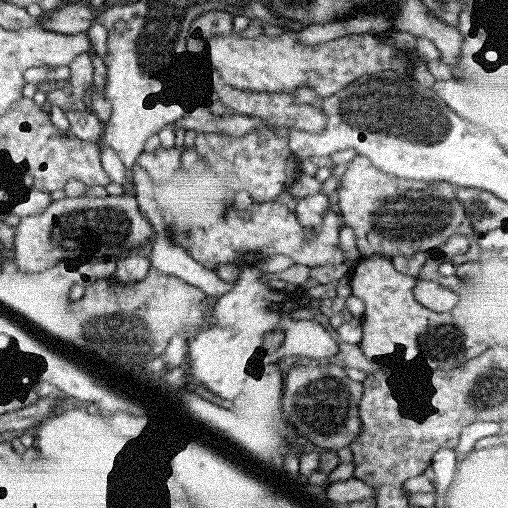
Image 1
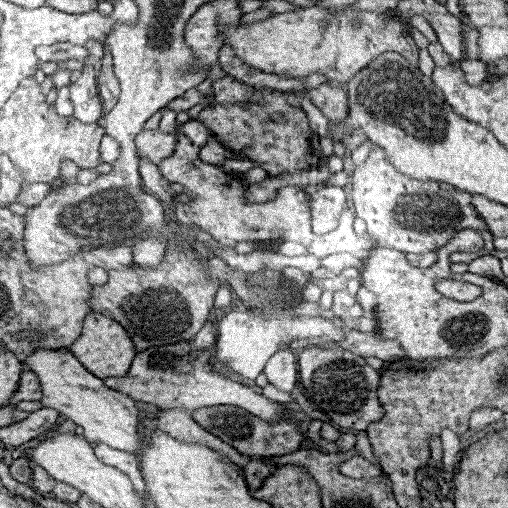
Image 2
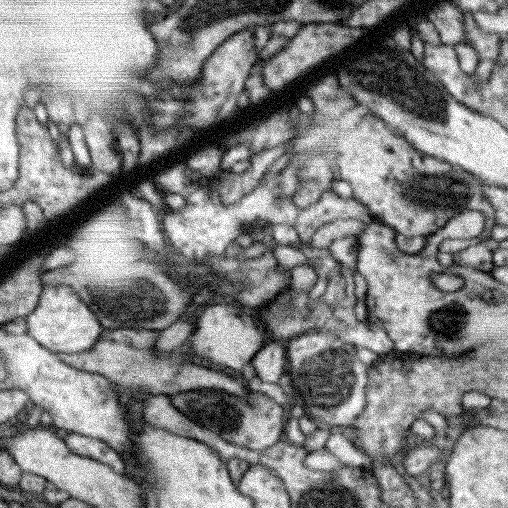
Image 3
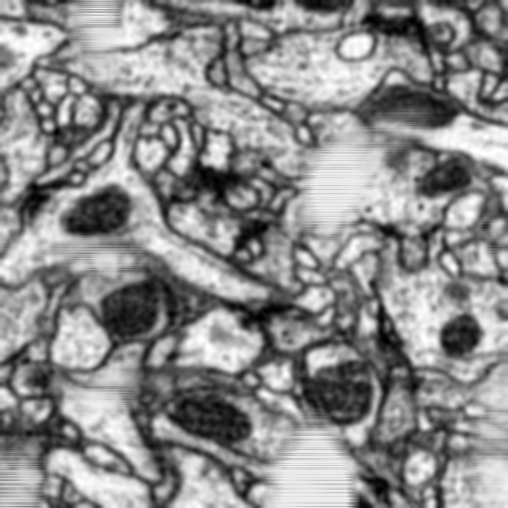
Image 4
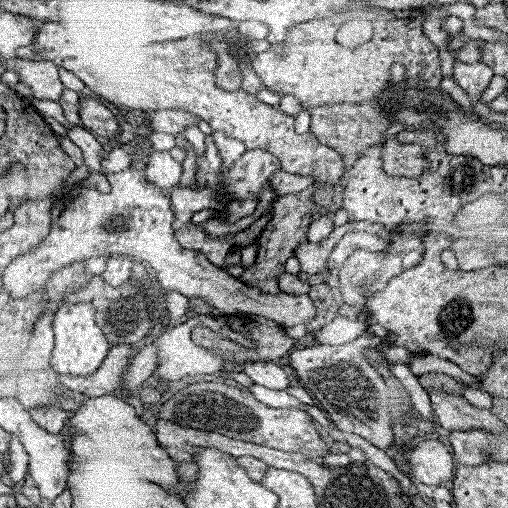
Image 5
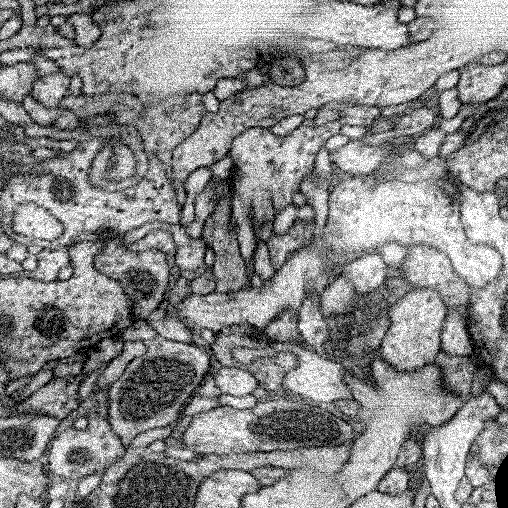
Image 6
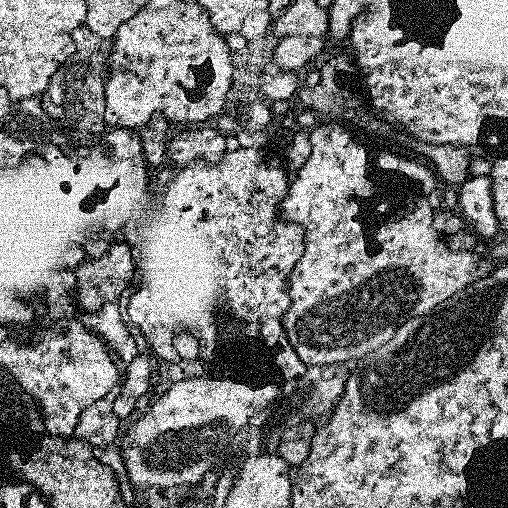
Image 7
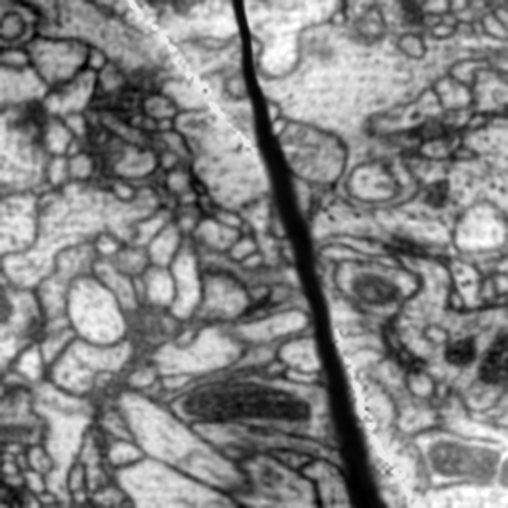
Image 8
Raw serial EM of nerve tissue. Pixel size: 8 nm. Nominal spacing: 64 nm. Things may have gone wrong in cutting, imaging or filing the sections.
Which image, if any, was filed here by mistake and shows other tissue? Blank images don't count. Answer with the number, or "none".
7

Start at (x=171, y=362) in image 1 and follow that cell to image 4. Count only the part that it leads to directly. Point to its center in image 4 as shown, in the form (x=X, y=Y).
(x=157, y=356)

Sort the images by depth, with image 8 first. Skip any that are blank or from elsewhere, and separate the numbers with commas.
8, 6, 5, 4, 3, 2, 1

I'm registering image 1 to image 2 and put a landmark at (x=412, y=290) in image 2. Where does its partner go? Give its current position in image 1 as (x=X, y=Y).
(x=395, y=299)

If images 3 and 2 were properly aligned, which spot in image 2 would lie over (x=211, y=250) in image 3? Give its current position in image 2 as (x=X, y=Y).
(x=223, y=250)

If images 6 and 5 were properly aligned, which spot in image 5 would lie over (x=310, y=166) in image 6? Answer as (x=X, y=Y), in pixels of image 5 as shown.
(x=197, y=187)

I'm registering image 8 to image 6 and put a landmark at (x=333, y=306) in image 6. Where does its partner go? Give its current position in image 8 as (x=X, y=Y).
(x=163, y=286)

